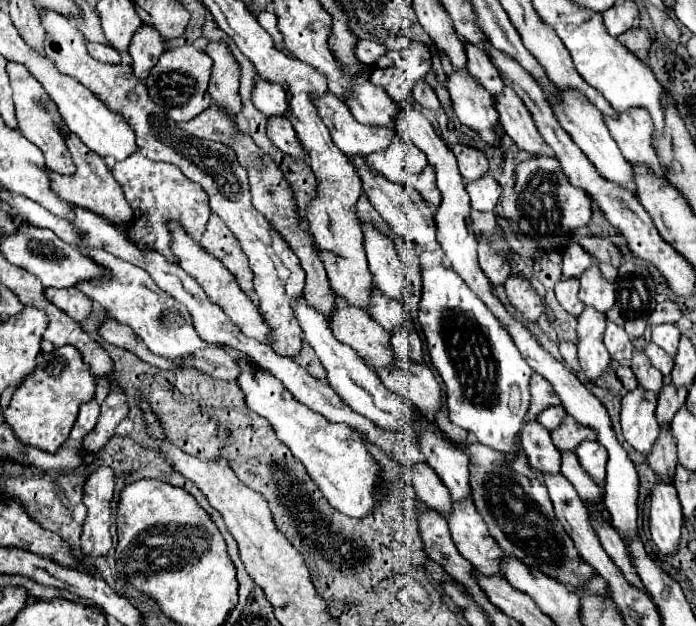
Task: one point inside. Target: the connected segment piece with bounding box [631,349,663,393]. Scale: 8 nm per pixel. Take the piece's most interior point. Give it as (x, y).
(648, 377)

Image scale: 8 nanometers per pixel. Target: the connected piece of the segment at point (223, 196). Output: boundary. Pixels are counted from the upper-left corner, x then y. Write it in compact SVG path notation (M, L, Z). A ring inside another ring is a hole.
M43 9L41 13L41 25L45 27L45 55L53 59L57 69L65 75L71 75L79 79L87 89L91 89L111 111L121 113L137 135L139 151L145 153L153 161L165 161L171 165L177 165L183 175L195 183L199 183L209 199L211 199L211 211L217 213L225 225L233 231L233 235L239 239L243 253L249 259L249 267L255 273L255 293L259 297L259 309L269 325L271 333L271 347L277 351L277 355L295 357L301 351L303 335L297 319L293 317L291 303L303 293L305 287L305 271L299 265L297 255L291 251L291 247L273 231L271 223L251 205L249 195L249 183L247 183L247 171L237 163L235 153L219 143L209 139L197 139L177 127L173 119L169 119L161 105L153 103L147 95L147 87L143 81L139 81L131 67L127 65L107 65L93 61L85 47L85 37L77 29L75 21L67 19L61 13L53 13Z

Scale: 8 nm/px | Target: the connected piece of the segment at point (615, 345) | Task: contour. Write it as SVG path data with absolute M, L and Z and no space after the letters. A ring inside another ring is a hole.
M607 323L607 331L605 331L605 347L611 355L611 359L615 361L625 361L631 357L633 353L633 345L631 339L625 335L625 331L615 325L615 323Z

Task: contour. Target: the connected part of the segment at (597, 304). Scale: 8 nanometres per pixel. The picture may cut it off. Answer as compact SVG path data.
M593 259L593 267L589 267L589 271L585 271L585 275L581 275L581 289L579 289L579 299L585 305L595 307L597 311L605 313L613 307L615 303L615 291L613 291L613 283L609 283L601 271L599 271L599 263Z

